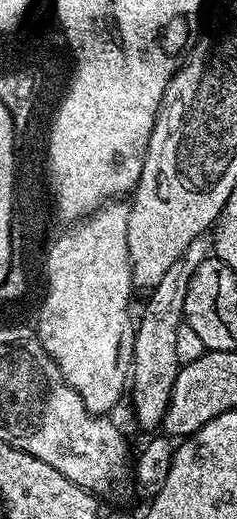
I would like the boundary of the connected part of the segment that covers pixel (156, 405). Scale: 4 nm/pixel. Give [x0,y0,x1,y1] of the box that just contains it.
[132,237,212,431]

